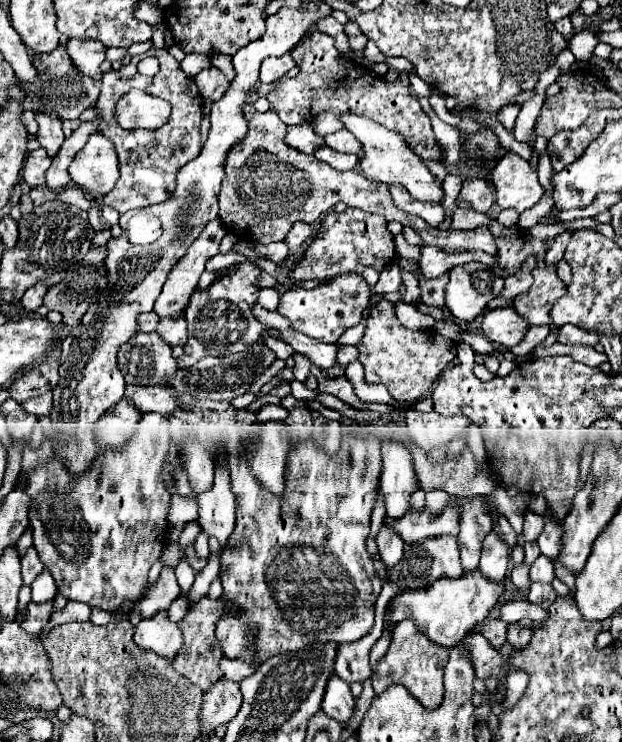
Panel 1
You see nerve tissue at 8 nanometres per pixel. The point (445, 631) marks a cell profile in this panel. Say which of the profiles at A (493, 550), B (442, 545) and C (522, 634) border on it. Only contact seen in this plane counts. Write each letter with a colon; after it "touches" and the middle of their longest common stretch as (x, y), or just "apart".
A: touches (488, 579)
B: touches (435, 581)
C: apart

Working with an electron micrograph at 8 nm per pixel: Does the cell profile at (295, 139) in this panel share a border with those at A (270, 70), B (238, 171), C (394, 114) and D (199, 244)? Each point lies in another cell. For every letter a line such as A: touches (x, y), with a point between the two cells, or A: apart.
A: apart
B: touches (294, 147)
C: touches (309, 125)
D: apart

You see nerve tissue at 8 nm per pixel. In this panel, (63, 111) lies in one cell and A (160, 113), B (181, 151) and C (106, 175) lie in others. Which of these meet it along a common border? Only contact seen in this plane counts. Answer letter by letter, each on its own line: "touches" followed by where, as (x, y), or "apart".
A: apart
B: touches (99, 92)
C: apart

